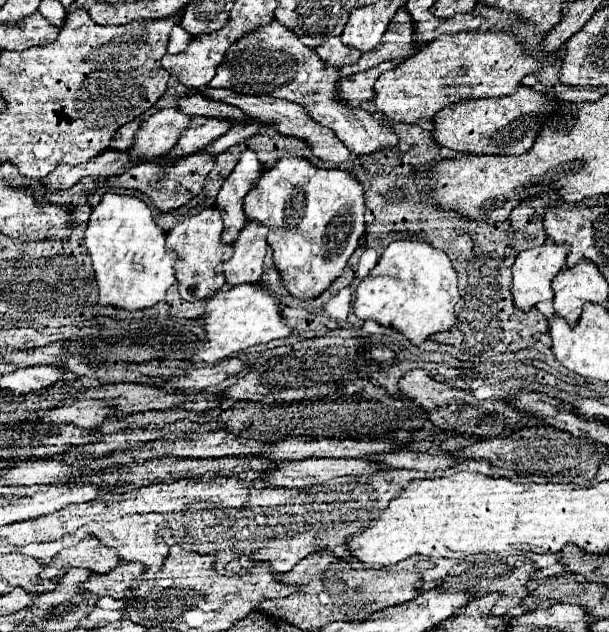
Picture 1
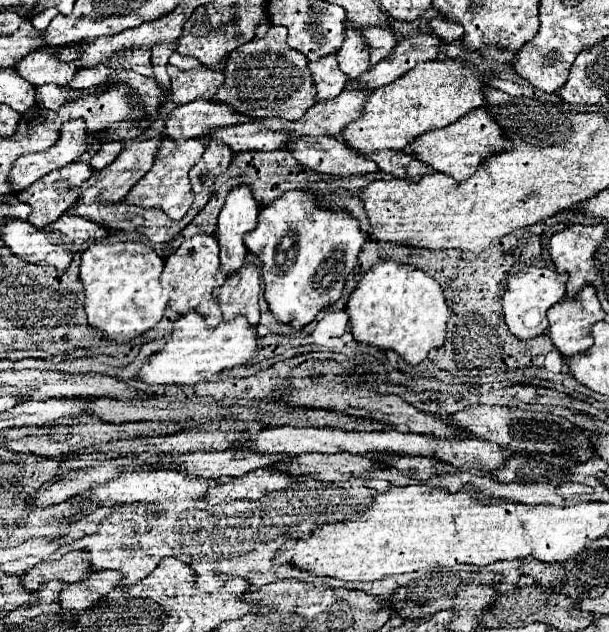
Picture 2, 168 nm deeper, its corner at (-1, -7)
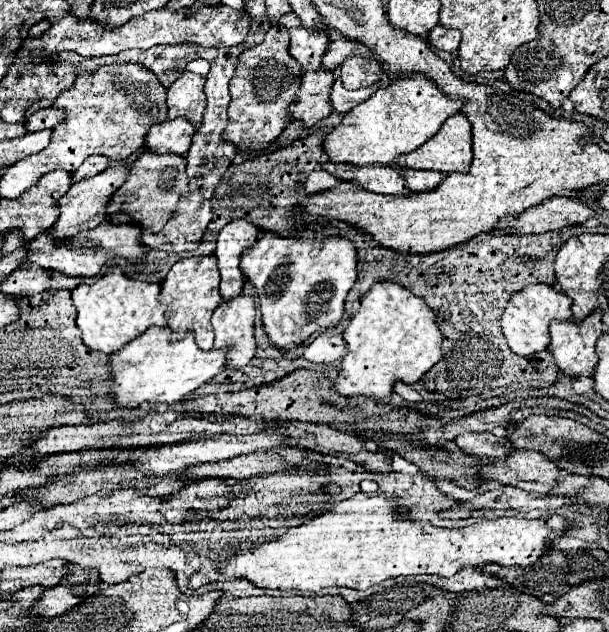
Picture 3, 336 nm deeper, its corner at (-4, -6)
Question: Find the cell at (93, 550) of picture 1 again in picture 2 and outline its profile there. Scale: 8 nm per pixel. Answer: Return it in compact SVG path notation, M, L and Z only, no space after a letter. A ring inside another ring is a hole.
M69 551L67 555L55 561L43 561L31 567L29 573L33 579L59 579L65 583L77 583L89 575L89 553L87 551Z

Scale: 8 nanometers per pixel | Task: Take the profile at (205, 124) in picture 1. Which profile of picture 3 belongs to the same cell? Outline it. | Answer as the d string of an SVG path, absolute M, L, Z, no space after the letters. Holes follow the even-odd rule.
M144 152L132 162L132 174L120 190L116 190L112 202L108 204L108 220L122 224L122 222L138 222L144 228L158 232L170 220L172 212L176 210L182 196L190 194L188 188L188 174L186 174L186 158L180 154L156 154ZM116 214L124 214L124 218L114 218Z

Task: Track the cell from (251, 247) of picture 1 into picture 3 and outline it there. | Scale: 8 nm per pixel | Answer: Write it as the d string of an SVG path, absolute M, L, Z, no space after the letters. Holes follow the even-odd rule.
M240 294L222 300L212 314L212 328L216 334L214 348L228 346L228 368L242 368L256 352L254 340L256 298Z

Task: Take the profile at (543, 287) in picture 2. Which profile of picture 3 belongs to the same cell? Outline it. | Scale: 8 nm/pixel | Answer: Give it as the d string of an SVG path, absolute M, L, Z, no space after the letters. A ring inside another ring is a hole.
M538 282L538 284L528 284L520 292L512 294L508 306L504 308L500 326L512 352L520 356L532 356L550 344L550 334L548 334L550 320L570 320L570 318L572 318L572 298L568 298L562 290L556 290L550 284Z

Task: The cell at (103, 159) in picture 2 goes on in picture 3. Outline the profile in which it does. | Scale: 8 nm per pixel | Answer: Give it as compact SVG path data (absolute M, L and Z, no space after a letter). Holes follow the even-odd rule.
M94 154L94 156L90 156L78 170L72 172L72 178L74 178L74 182L84 180L84 178L92 178L92 176L100 174L102 170L106 170L108 166L110 166L110 160L108 160L106 156L102 156L102 154Z

